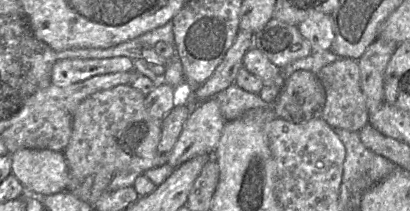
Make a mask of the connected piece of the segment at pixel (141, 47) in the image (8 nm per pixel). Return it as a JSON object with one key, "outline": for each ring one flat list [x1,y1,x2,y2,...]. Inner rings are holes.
{"outline":[[172,20,161,27,148,31,134,39,122,42,118,45,108,48,71,48,57,52,57,60,62,59,101,59,125,56,130,59,145,59,157,65,166,67,168,61,171,62,172,68,183,74,183,67,177,54,175,53,170,59,159,56,155,50,155,45,159,41,164,41,174,45,174,33]]}

